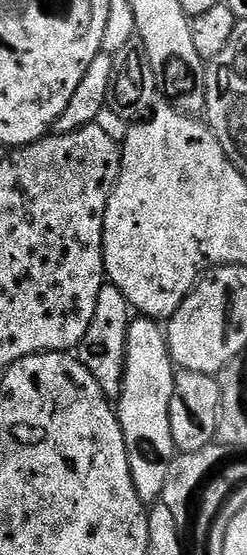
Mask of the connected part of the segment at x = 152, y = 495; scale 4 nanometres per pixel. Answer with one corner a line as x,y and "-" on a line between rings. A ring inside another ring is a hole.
137,317
129,324
125,346
125,376
121,382
121,394
116,396
117,420
123,429
123,441
127,445
127,465
131,465
131,481
135,481
135,493
146,505
160,500
163,485
167,481
173,460
179,452
171,437
171,393
175,364
169,355
162,324
155,319

